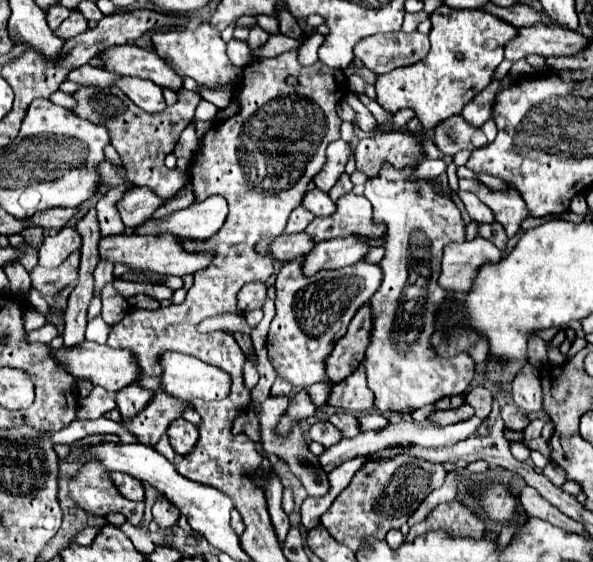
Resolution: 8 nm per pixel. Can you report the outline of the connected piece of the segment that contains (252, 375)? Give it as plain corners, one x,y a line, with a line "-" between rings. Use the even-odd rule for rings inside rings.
247,360
247,362
245,362
243,378
245,378
245,384
247,384
247,388
253,388
253,386
257,384
257,380
259,380
259,372
257,372
257,366
255,366
255,362
251,362
251,360

